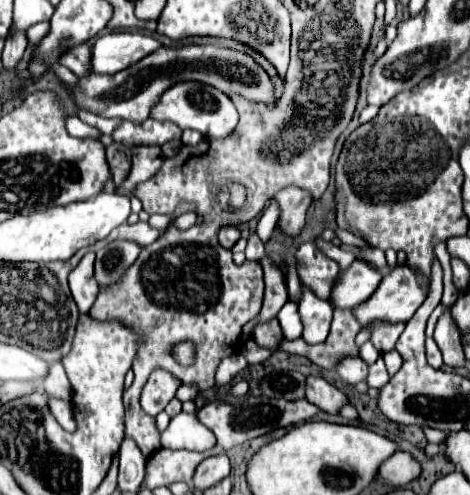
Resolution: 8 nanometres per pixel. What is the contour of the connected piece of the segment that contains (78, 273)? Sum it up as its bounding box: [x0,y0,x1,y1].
[69,251,99,313]

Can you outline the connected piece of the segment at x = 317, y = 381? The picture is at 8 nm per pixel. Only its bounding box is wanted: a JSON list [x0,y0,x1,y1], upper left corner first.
[307,377,349,415]

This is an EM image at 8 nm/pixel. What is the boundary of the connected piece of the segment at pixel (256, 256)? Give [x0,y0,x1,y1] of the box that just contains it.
[245,235,265,263]

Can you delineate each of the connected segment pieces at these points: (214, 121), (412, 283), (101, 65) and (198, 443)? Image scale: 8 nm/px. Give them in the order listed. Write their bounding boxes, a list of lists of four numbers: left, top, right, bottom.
[[151,83,239,137],[353,265,427,345],[91,33,159,75],[161,413,215,451]]

